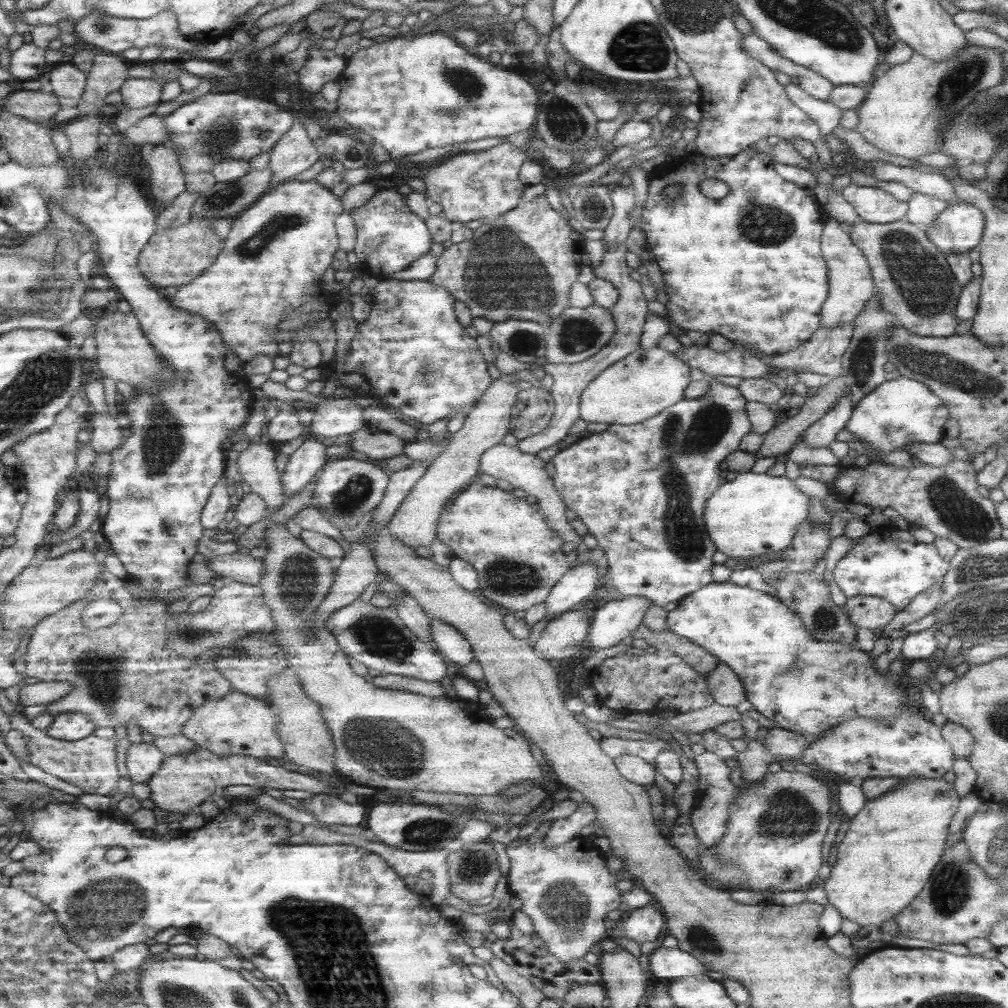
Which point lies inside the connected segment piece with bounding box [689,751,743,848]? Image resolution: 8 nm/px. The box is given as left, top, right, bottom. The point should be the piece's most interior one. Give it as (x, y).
(709, 819)

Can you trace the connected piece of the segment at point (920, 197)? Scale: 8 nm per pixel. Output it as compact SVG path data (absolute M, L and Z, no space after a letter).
M912 193L907 202L907 213L903 218L925 230L946 207L947 202L942 199L927 194Z

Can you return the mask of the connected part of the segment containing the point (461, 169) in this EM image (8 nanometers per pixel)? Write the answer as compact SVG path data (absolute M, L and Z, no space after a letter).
M507 141L487 150L459 153L450 158L430 168L424 178L429 198L443 206L442 215L460 225L482 218L491 221L518 207L526 188L518 178L520 166L526 160L520 148Z

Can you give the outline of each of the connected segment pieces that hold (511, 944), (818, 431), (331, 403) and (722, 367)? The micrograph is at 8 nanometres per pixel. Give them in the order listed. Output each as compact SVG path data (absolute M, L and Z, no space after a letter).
M511 923L510 930L512 934L511 939L504 940L498 938L495 943L492 943L491 951L493 956L501 958L508 966L518 971L520 976L530 980L544 994L545 998L554 998L556 1001L560 1000L570 992L569 984L572 981L582 984L600 983L602 976L598 964L592 965L582 958L560 962L548 952L544 941L540 940L537 934L522 934Z
M845 394L831 410L801 434L802 440L798 443L814 447L830 446L838 436L838 432L845 428L846 423L851 419L853 408L849 394Z
M351 399L317 400L309 433L322 439L352 436L367 424L364 409Z
M708 346L681 348L674 354L691 368L698 368L709 376L738 376L738 378L760 378L771 374L772 368L762 358L752 355L742 346L734 346L729 351L715 351Z

